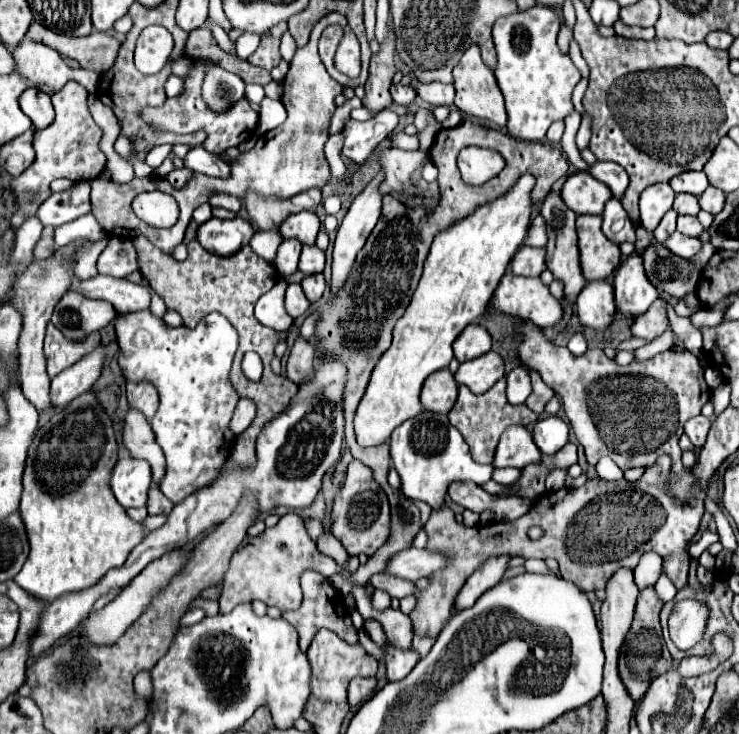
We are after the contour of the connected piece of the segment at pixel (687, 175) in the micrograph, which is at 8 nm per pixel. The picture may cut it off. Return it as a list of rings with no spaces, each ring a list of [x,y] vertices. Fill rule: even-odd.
[[[685,171],[675,175],[675,179],[671,179],[669,185],[673,187],[675,193],[691,193],[699,197],[707,189],[709,181],[703,171]]]

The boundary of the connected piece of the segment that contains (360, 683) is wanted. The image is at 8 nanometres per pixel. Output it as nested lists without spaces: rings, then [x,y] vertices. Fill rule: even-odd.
[[[355,677],[349,683],[349,689],[347,689],[347,693],[349,693],[349,705],[351,707],[357,707],[357,705],[365,703],[375,693],[375,685],[377,685],[375,677],[369,677],[369,679]]]

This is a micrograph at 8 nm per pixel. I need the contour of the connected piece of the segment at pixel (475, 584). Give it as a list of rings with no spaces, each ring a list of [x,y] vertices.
[[[493,557],[493,559],[489,559],[489,563],[483,563],[483,567],[479,567],[479,571],[475,571],[467,579],[463,589],[457,593],[455,603],[453,603],[453,615],[467,609],[467,607],[473,607],[473,603],[485,591],[493,589],[495,583],[501,581],[505,567],[507,567],[507,561],[509,561],[509,557]]]

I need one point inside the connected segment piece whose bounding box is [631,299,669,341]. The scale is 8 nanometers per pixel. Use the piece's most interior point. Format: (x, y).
(649, 325)

